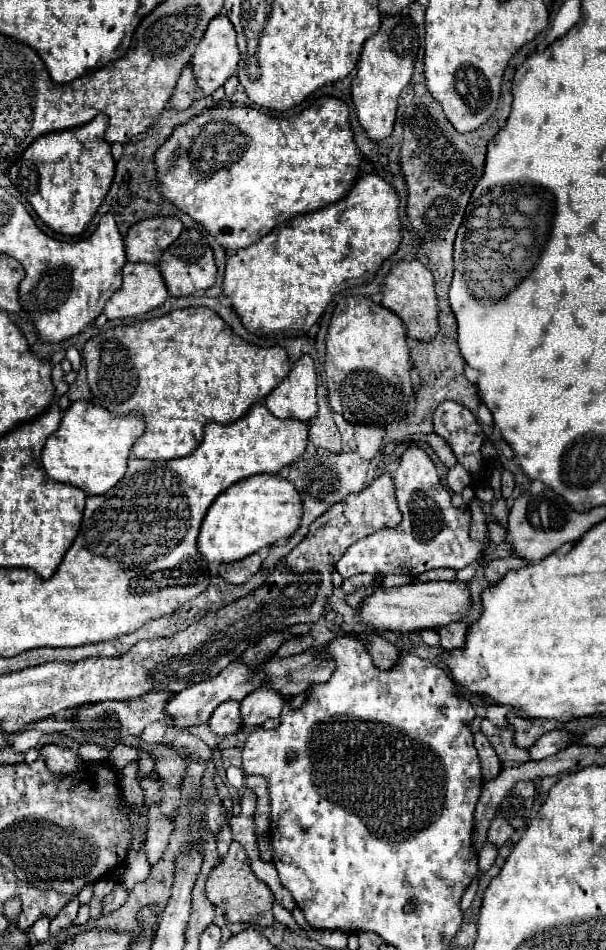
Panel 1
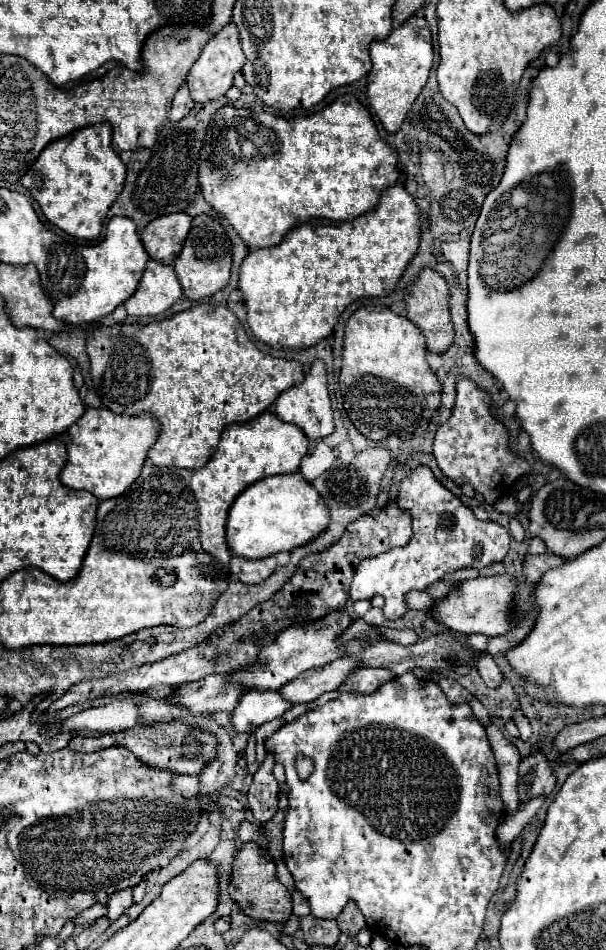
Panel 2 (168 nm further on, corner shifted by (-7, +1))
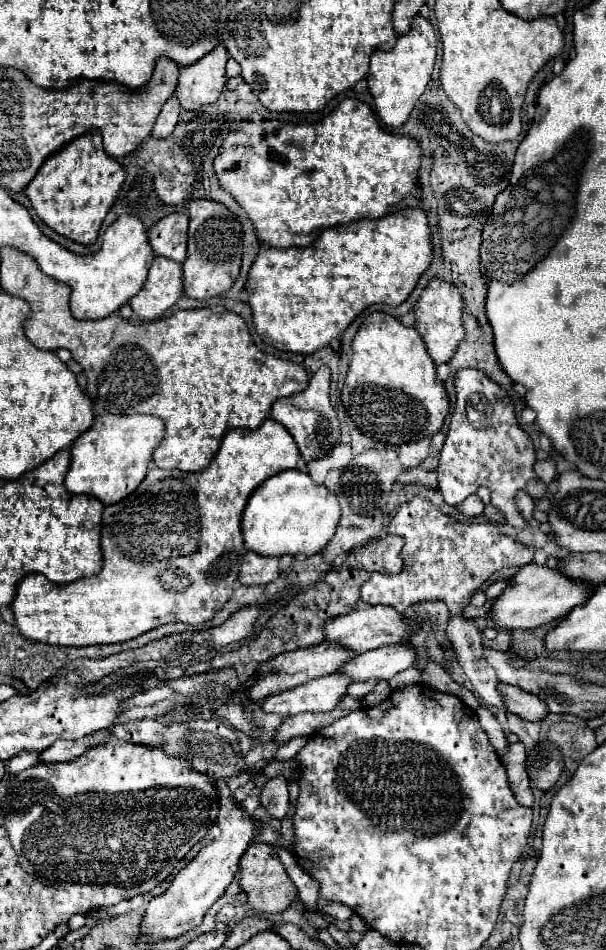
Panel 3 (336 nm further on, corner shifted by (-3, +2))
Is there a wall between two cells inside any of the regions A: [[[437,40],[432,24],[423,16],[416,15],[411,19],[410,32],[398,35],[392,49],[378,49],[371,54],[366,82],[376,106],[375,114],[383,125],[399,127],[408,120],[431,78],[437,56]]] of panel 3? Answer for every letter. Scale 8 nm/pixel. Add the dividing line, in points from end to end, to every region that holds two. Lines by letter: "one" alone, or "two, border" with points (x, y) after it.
A: one

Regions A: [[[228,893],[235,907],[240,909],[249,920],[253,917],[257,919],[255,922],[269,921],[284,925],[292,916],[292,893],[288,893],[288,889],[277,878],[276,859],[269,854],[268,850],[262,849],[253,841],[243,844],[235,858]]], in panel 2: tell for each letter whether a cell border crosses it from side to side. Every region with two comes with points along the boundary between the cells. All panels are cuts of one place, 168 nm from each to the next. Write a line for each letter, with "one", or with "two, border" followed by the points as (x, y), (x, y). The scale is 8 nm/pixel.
A: one

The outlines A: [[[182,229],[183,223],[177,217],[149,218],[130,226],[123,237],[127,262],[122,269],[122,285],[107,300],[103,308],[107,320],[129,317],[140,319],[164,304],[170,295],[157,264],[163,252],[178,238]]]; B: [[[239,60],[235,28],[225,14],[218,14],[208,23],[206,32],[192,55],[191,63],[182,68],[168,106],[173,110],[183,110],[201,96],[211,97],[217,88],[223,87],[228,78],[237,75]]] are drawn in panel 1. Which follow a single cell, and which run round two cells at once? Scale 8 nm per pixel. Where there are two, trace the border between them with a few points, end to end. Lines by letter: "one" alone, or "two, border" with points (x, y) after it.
A: two, border (127, 261), (154, 263), (156, 265)
B: two, border (191, 63), (194, 81), (202, 95)

